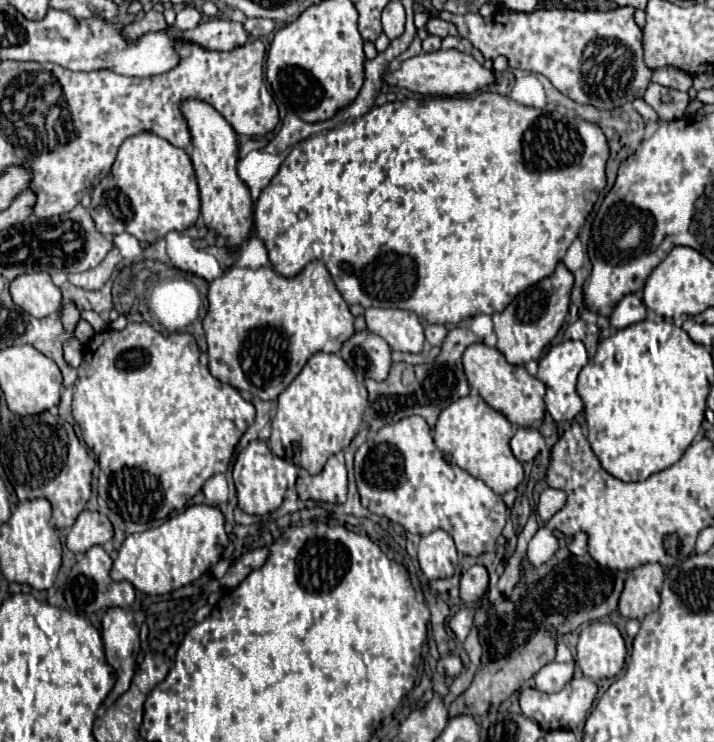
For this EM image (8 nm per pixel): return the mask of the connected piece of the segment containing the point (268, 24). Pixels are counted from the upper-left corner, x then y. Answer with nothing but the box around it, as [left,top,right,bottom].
[244,19,276,37]

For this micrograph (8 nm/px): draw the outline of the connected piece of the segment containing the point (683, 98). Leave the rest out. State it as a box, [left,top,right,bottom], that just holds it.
[644,83,691,121]

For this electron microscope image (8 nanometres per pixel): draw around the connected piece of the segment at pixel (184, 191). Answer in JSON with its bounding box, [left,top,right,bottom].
[88,133,200,243]

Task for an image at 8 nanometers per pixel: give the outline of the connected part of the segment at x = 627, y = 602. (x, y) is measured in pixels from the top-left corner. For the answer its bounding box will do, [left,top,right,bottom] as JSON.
[620,563,664,621]

